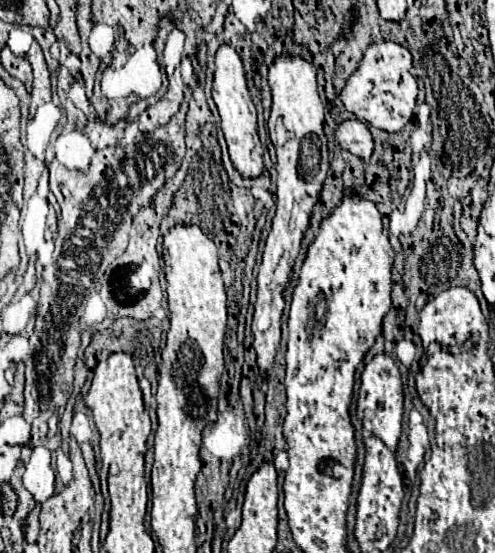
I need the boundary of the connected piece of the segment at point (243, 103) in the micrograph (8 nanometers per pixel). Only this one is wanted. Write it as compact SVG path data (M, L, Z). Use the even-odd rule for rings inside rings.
M223 43L217 49L215 55L215 79L213 79L213 101L219 109L221 115L221 127L225 133L225 141L229 147L231 161L235 169L243 177L259 177L263 171L263 149L261 141L257 135L257 113L255 113L255 103L249 95L247 83L245 83L245 71L243 71L243 61L237 55L237 51Z

